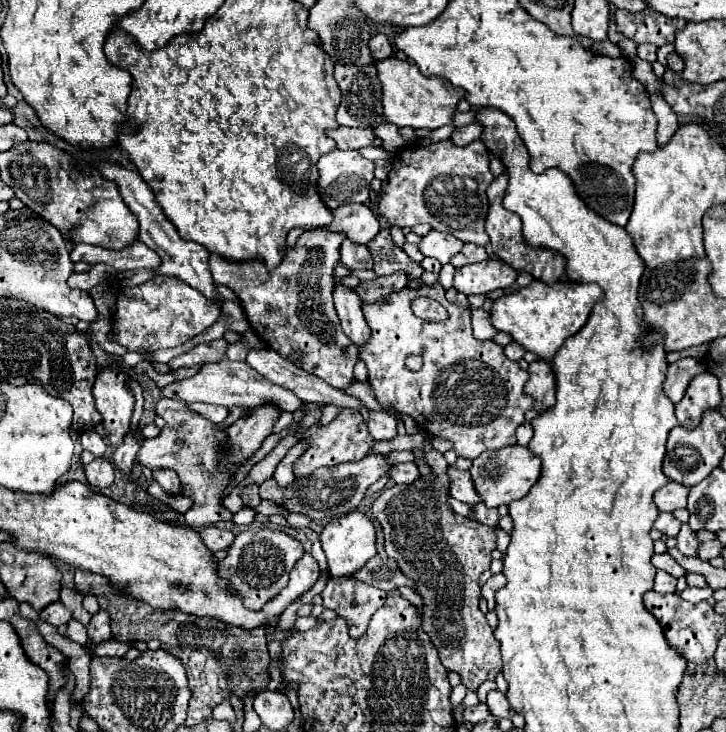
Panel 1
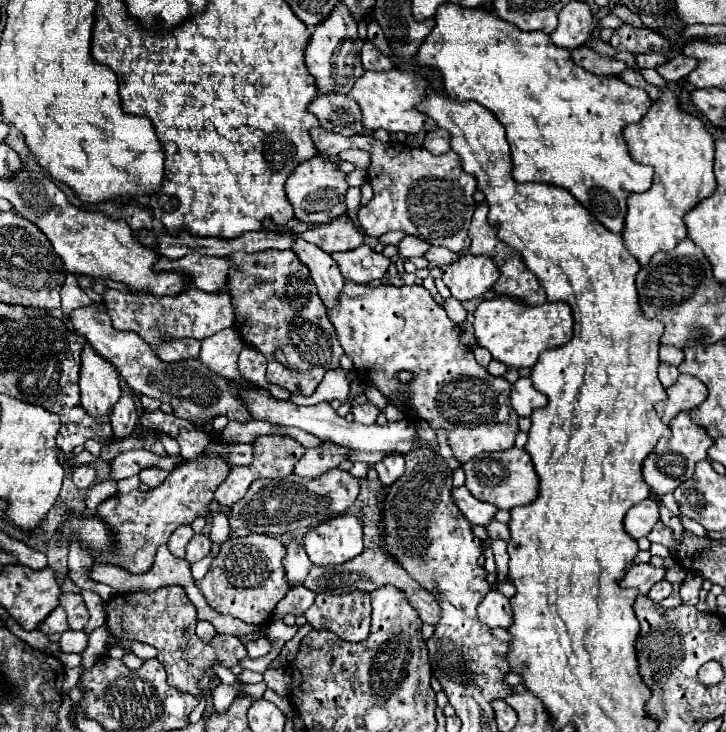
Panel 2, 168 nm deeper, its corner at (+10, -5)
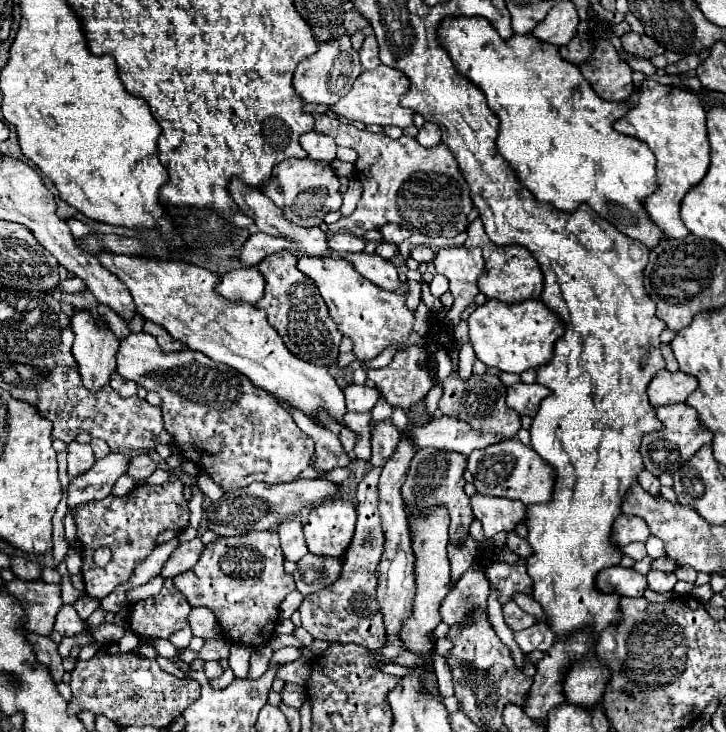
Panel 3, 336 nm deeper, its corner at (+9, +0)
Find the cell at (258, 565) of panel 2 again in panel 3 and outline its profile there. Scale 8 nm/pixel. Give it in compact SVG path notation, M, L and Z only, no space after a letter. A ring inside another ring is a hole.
M250 531L246 535L236 535L236 537L218 537L214 543L208 543L204 547L198 563L190 571L184 571L182 575L174 577L174 585L182 591L190 607L208 607L214 611L224 637L240 645L262 647L274 635L274 627L278 621L278 607L282 599L296 589L292 575L286 575L282 563L284 563L284 555L276 533Z

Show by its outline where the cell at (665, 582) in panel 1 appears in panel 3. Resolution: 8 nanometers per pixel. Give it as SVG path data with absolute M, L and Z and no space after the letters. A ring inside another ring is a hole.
M650 571L646 575L646 579L648 579L648 587L652 591L656 591L656 593L668 593L668 591L672 591L674 585L676 585L676 581L678 581L676 573L662 573L662 571Z

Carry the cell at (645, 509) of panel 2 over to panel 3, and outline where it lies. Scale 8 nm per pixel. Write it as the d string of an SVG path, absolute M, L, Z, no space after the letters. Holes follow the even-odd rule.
M618 515L614 519L612 533L610 533L610 543L614 547L624 549L628 543L634 543L634 541L646 543L648 537L650 537L650 531L642 519L632 515Z

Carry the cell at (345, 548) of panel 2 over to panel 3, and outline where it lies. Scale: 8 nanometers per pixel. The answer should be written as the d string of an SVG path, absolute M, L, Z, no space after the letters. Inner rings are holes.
M324 501L314 507L304 525L306 547L314 555L344 555L352 541L356 509L350 501Z

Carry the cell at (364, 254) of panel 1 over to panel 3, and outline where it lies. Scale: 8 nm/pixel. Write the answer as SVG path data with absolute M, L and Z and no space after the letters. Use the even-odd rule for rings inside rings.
M356 253L356 255L342 255L344 259L354 261L354 267L358 267L360 275L366 275L374 285L382 287L384 291L392 291L396 295L408 295L408 283L402 283L398 279L398 271L392 265L392 261L386 261L382 257L368 255L368 253Z

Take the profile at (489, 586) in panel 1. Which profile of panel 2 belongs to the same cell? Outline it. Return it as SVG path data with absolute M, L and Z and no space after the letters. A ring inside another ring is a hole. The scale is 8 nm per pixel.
M489 590L483 600L477 606L477 616L483 624L495 628L509 628L509 620L511 620L511 604L509 598L505 598L499 590Z

